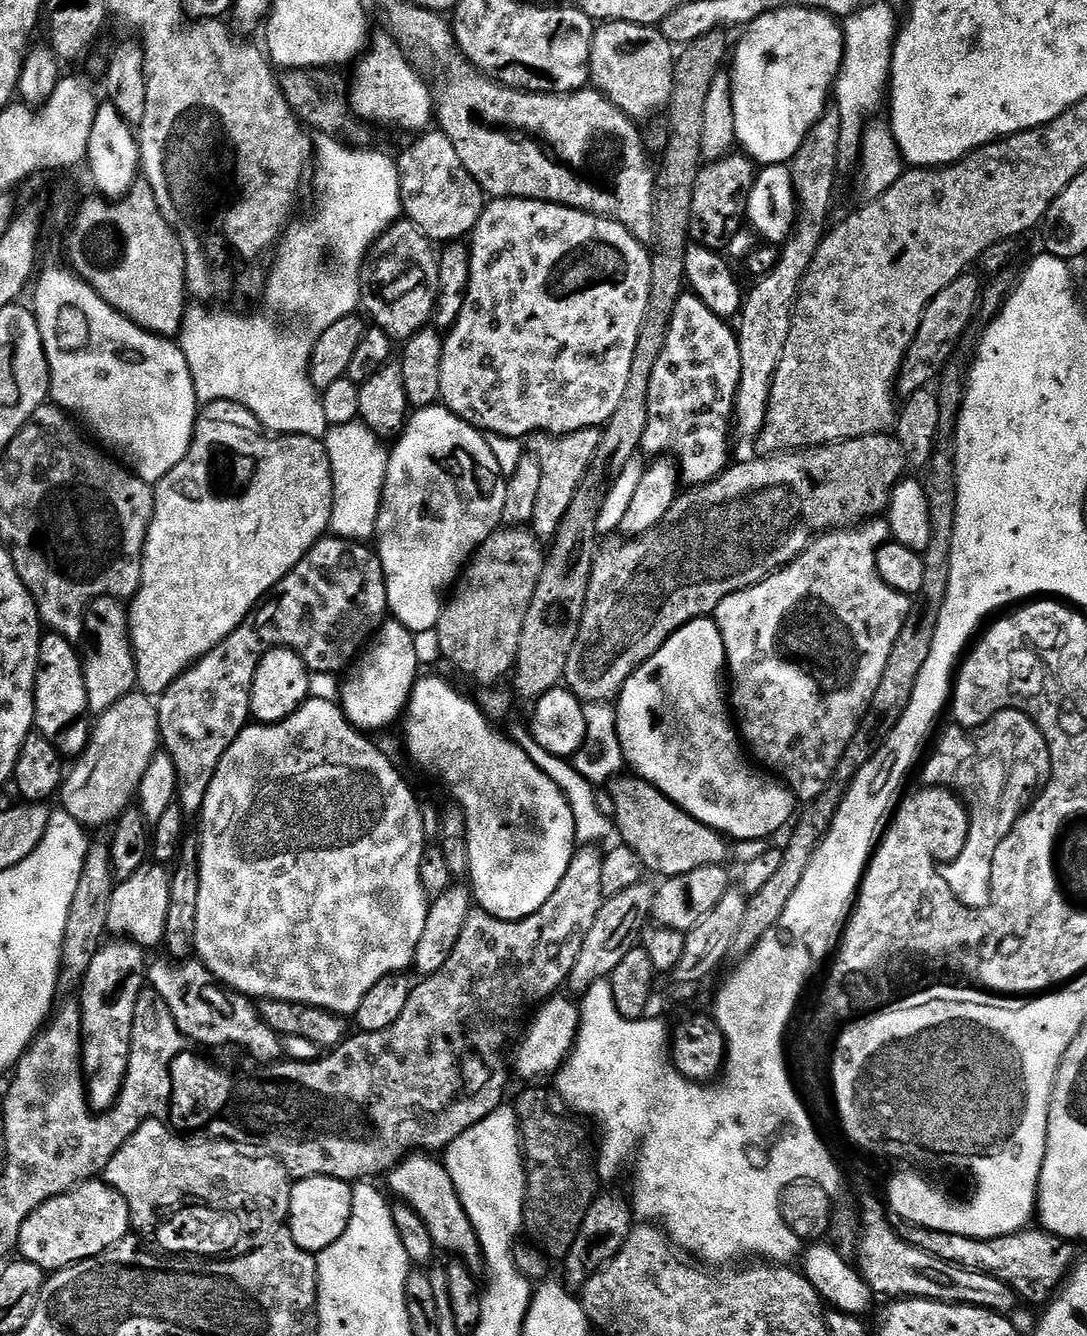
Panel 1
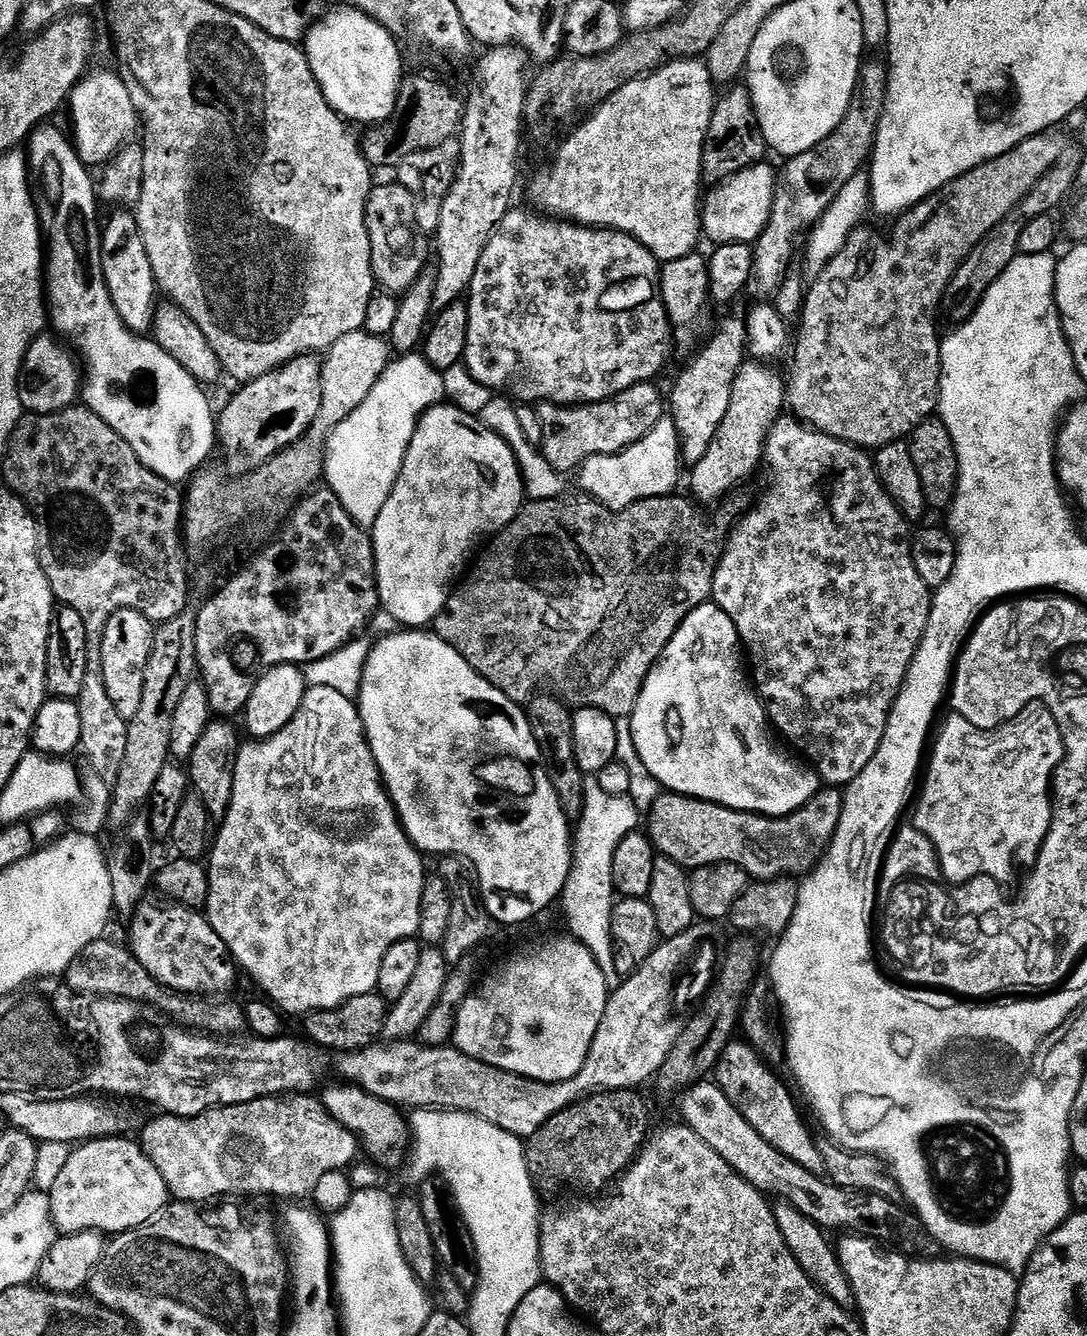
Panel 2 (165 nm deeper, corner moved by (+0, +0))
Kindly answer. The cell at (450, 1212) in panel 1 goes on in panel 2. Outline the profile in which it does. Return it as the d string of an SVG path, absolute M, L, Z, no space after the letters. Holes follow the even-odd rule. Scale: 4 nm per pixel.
M336 1082L333 1088L328 1088L324 1093L319 1093L318 1099L324 1105L324 1109L333 1116L336 1121L346 1130L350 1130L355 1134L356 1139L360 1141L360 1147L376 1164L381 1164L384 1168L396 1168L405 1163L406 1148L404 1145L409 1145L410 1124L406 1119L405 1113L401 1111L395 1104L388 1104L384 1100L378 1099L376 1096L370 1095L368 1092L363 1092L361 1088L347 1082Z

